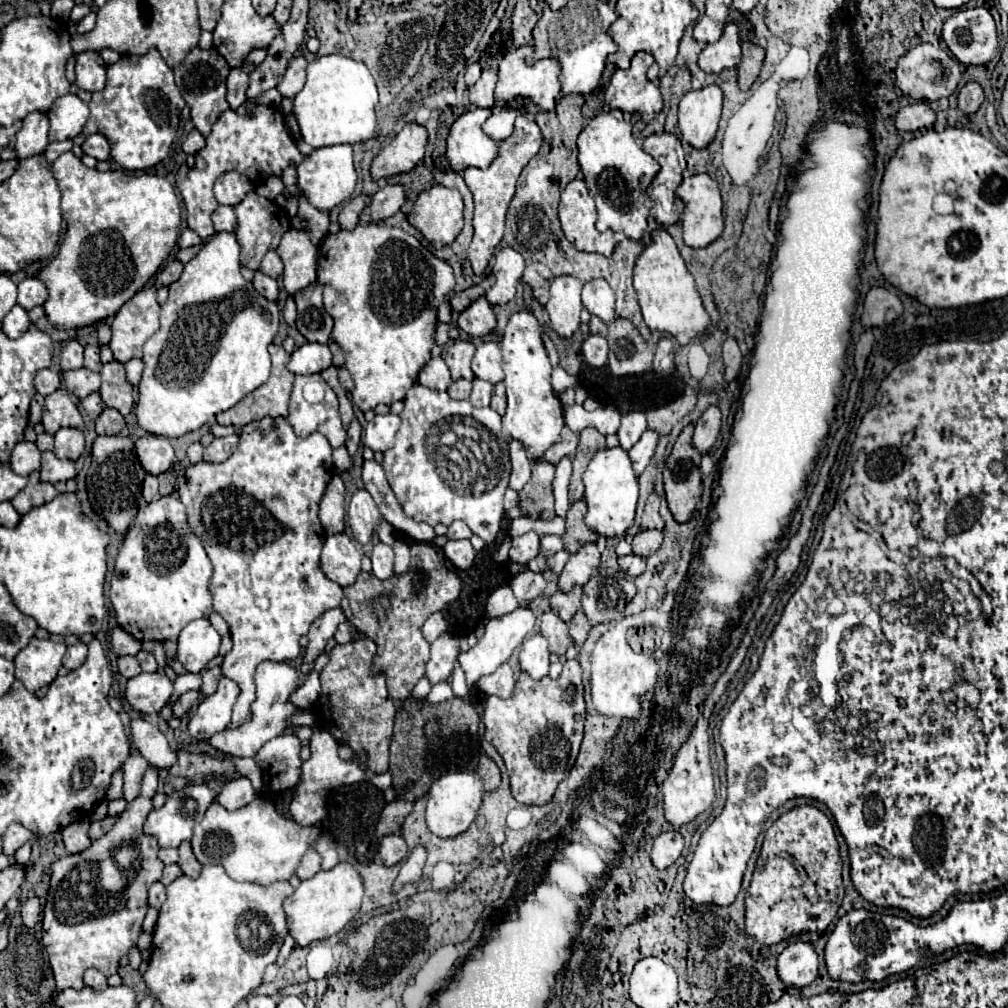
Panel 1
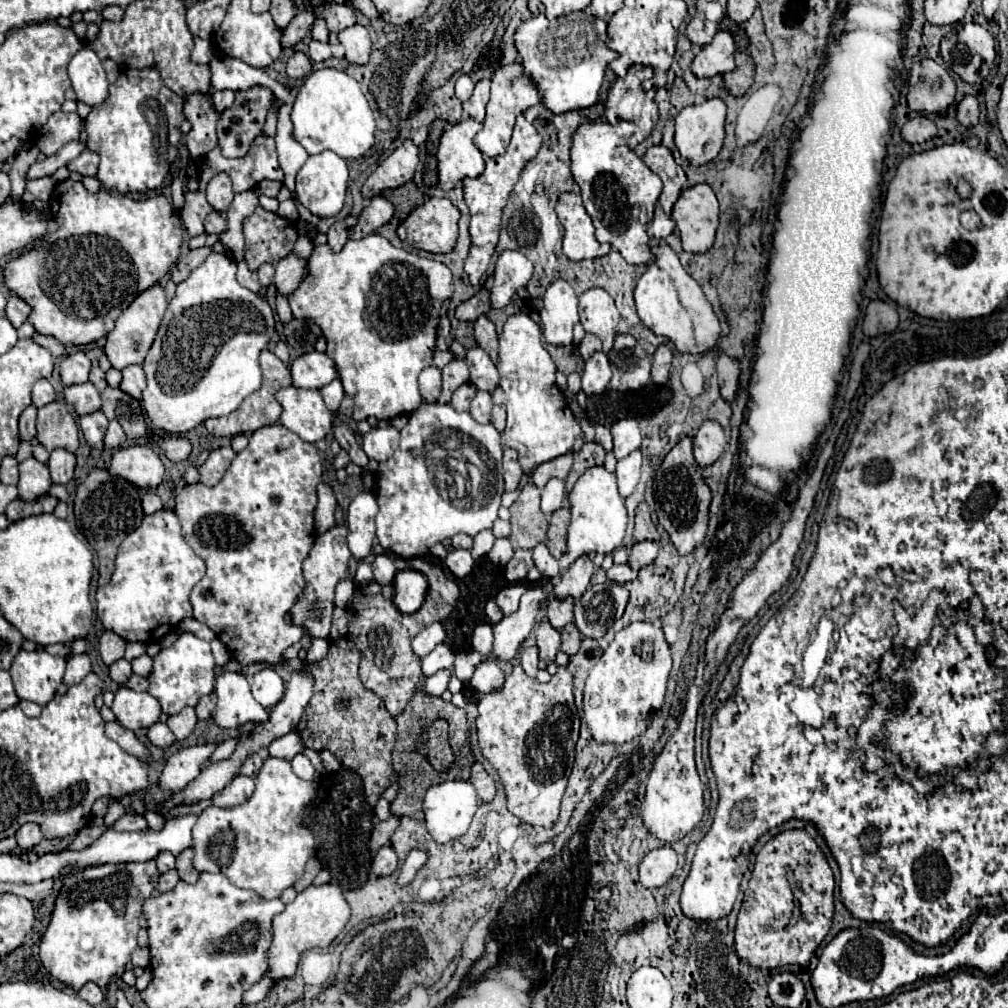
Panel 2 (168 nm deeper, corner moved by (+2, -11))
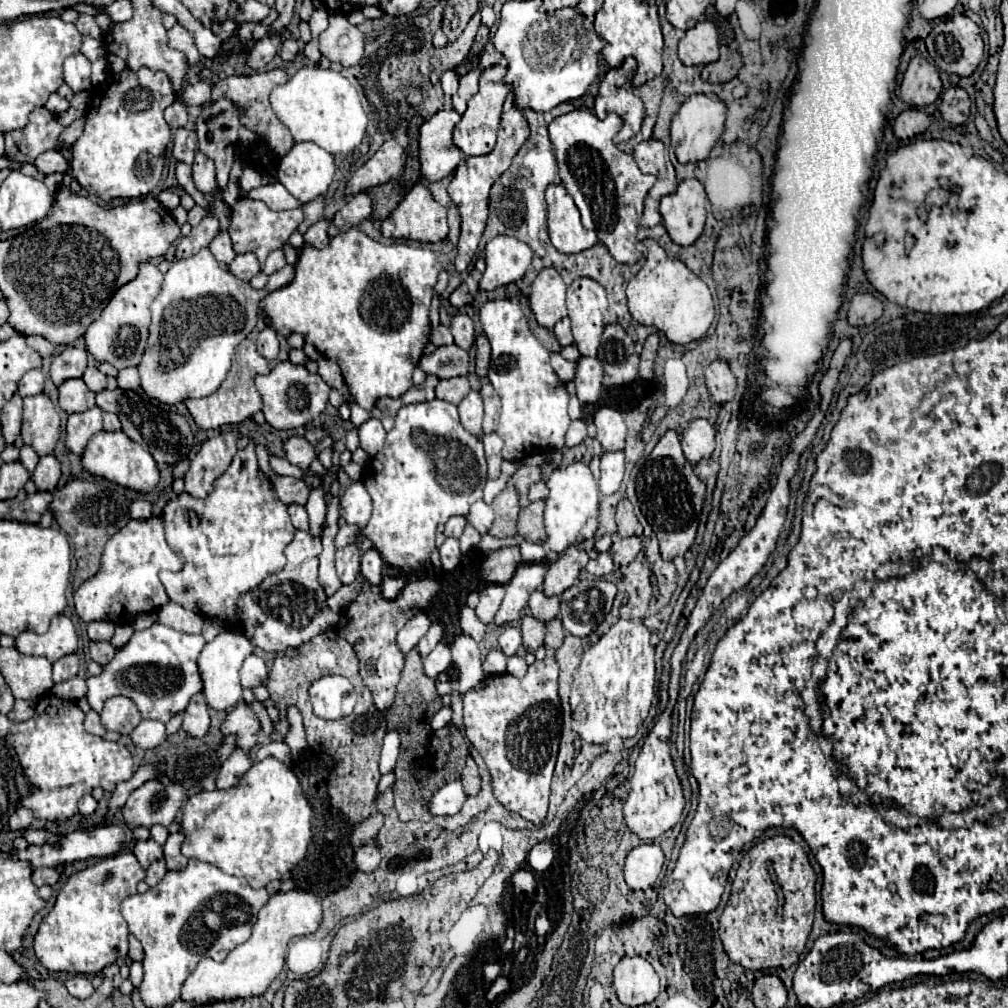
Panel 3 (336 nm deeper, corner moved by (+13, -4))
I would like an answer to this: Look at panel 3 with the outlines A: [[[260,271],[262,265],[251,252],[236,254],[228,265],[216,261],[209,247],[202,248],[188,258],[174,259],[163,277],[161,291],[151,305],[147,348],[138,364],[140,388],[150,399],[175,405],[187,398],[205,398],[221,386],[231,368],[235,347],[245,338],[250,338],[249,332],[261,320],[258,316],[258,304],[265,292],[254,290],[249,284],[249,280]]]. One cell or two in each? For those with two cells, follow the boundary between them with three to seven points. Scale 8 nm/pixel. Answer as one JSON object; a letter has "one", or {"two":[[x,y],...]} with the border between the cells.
{"A":{"two":[[226,265],[234,275],[248,283]]}}

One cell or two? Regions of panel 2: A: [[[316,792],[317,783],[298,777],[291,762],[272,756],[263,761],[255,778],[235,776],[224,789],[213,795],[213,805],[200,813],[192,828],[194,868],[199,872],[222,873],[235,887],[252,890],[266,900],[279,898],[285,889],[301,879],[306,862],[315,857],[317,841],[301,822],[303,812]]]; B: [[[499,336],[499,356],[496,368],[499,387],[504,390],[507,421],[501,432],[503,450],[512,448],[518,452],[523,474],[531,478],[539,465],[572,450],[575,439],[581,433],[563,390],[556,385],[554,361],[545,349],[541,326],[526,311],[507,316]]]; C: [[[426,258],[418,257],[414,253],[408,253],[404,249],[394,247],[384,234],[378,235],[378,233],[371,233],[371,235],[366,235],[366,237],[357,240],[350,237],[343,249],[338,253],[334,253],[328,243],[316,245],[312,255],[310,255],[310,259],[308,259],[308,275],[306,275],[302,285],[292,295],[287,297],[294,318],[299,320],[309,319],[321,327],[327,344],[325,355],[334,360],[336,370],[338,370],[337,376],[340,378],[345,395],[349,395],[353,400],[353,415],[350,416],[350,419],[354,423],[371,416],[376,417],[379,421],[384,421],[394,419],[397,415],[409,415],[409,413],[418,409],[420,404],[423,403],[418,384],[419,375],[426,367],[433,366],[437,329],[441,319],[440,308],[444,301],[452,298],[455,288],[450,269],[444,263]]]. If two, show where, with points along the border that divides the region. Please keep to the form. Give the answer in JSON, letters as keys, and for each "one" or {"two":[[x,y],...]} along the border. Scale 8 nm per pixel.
{"A":{"two":[[255,778],[254,789],[243,803],[231,808],[213,805]]},"B":"one","C":"one"}

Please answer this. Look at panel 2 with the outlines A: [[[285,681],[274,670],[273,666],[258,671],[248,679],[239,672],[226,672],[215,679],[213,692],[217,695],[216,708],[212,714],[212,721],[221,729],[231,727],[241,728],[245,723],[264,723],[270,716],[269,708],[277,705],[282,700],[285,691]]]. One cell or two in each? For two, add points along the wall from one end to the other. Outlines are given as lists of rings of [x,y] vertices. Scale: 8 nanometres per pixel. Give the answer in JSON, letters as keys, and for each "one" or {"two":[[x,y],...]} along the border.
{"A":{"two":[[250,679],[248,683],[253,698],[267,709]]}}

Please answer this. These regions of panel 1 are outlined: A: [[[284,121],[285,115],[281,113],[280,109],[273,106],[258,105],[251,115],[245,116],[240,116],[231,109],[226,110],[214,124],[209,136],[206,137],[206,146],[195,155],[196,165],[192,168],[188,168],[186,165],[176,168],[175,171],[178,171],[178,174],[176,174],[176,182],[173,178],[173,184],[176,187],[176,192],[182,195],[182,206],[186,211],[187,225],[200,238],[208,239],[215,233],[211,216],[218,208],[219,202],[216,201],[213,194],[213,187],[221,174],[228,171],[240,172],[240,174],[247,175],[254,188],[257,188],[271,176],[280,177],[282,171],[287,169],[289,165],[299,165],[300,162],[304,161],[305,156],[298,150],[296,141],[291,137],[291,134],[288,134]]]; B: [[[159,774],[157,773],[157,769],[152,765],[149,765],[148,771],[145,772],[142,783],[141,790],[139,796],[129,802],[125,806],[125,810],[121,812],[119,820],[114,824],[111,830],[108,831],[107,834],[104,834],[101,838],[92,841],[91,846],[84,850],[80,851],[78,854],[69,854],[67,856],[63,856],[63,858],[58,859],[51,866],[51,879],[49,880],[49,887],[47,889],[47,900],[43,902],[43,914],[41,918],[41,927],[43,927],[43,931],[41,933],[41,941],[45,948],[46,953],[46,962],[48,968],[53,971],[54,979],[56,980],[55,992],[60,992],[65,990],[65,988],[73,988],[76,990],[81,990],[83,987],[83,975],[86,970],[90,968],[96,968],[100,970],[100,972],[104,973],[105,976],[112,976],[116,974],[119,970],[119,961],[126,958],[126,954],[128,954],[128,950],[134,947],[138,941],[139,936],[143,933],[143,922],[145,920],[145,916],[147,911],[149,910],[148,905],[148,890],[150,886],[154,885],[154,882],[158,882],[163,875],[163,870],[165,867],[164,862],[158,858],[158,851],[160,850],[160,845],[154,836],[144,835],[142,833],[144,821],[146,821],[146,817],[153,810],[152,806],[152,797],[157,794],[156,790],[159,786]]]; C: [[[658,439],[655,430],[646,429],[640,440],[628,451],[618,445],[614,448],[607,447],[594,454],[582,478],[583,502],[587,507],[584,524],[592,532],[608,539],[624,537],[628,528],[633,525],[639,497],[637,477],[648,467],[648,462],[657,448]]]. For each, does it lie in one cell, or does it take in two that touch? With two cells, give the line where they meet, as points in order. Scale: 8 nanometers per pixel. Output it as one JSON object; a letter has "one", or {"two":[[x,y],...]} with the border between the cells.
{"A":"one","B":"one","C":{"two":[[627,451],[631,462],[631,469],[637,476]]}}

